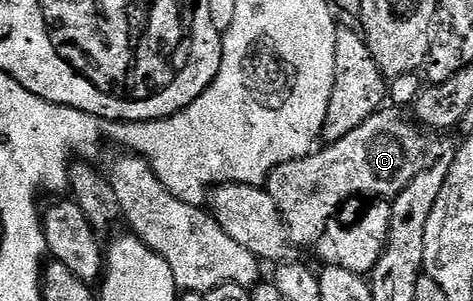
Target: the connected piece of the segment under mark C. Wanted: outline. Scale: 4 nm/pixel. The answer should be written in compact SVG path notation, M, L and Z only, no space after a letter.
M377 112L367 123L355 127L351 135L326 144L326 149L318 148L308 157L281 165L270 175L267 188L285 220L294 246L313 245L320 237L322 240L336 218L333 216L337 208L348 197L366 193L373 197L369 199L392 199L419 175L427 156L426 134L412 120L404 121L397 113L385 112Z

